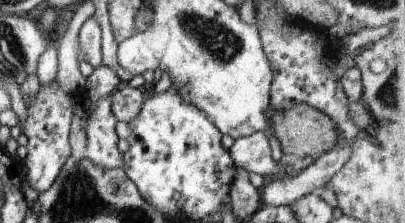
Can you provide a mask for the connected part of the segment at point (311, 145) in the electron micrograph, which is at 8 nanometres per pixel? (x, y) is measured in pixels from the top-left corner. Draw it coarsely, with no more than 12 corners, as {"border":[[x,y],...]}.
{"border":[[304,103],[272,112],[283,154],[312,156],[340,144],[327,112]]}

